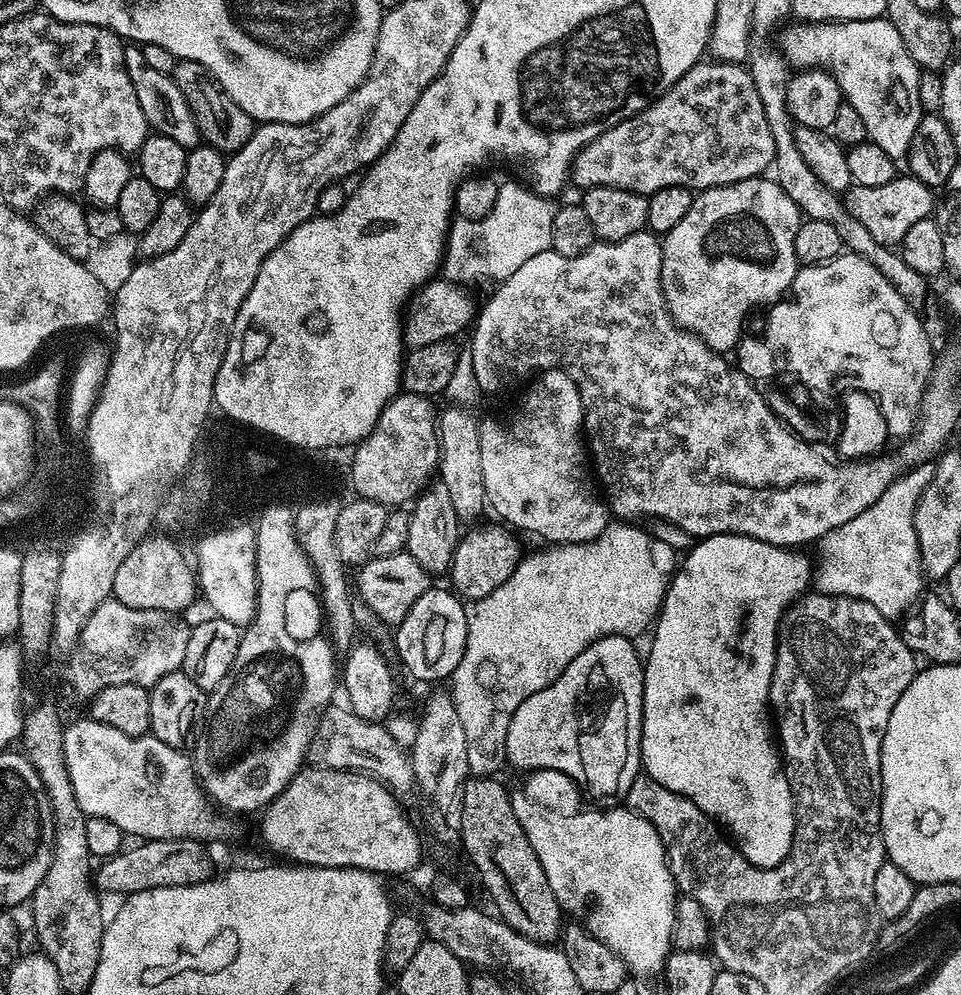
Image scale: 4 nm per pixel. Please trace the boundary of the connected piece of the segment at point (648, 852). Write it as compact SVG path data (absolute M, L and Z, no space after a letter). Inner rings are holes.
M516 790L511 793L512 805L514 806L514 814L518 818L518 822L522 826L522 830L526 834L526 838L530 842L530 846L534 850L534 854L538 858L538 862L542 866L542 870L546 874L546 882L550 882L550 890L554 894L554 898L560 904L561 909L568 908L584 908L593 900L596 903L596 909L589 914L586 919L586 927L592 935L604 941L606 946L610 946L610 950L614 950L614 954L618 954L622 958L625 968L636 978L652 978L648 976L659 977L664 971L664 966L668 962L668 957L674 948L674 925L676 923L676 910L678 907L678 889L672 877L671 870L668 868L668 859L663 842L660 840L654 826L642 817L636 820L639 813L632 811L627 806L620 808L608 808L605 812L583 812L577 810L575 812L554 813L542 806L529 800L523 791Z

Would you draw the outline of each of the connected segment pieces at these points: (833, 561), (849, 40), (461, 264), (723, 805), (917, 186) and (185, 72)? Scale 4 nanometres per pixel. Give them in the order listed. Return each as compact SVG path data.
M935 459L914 466L909 472L904 472L897 480L890 482L890 486L886 486L882 496L872 506L862 510L858 518L850 518L850 522L846 522L841 528L836 528L820 537L818 541L820 564L818 560L814 568L815 591L824 592L828 596L874 597L875 603L880 606L885 606L884 604L908 606L921 595L920 587L926 584L926 580L920 567L920 551L912 519L918 498L922 490L926 490L930 478L934 478L935 469Z
M887 18L866 21L844 21L839 23L809 23L809 22L793 22L794 24L781 27L778 32L778 49L788 60L793 69L803 70L806 68L823 68L832 73L832 76L838 82L838 86L844 91L845 101L854 106L858 110L858 114L862 114L862 126L864 127L867 139L882 148L895 162L900 162L907 157L910 150L910 142L914 138L914 130L918 130L918 122L922 115L922 105L920 102L920 81L922 79L922 69L917 64L916 59L912 57L908 51L908 45L904 43L904 33L893 21Z
M523 183L503 184L496 189L494 206L478 220L456 218L451 221L444 241L446 268L452 271L453 284L470 286L483 280L499 282L510 278L518 266L530 262L534 254L542 254L552 247L555 199L539 196Z
M678 567L672 573L651 633L652 649L643 661L640 762L654 782L684 795L717 825L725 824L727 835L754 868L771 869L792 849L796 798L782 771L768 702L782 620L768 612L764 596L752 596L752 580L756 576L684 576Z
M898 174L892 181L886 182L884 185L868 186L853 183L843 193L842 199L850 214L854 218L858 218L858 221L862 222L863 226L870 230L871 237L876 238L878 242L884 245L896 246L899 245L900 239L906 234L906 230L910 230L910 226L914 226L914 222L922 222L933 215L934 200L932 204L932 196L934 196L933 189L923 184L917 176Z
M177 60L176 69L170 73L173 82L182 90L190 110L200 127L203 143L214 146L220 152L231 154L236 152L252 137L254 121L246 114L246 110L238 107L222 90L222 86L206 71L201 64L193 60Z

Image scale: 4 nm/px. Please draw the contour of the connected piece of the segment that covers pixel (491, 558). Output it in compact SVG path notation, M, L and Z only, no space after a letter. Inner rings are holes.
M496 524L472 528L468 533L465 531L452 552L452 562L446 572L448 576L452 575L451 587L455 595L465 601L475 602L486 598L486 594L498 590L498 586L502 586L502 582L506 582L506 578L510 578L510 574L514 574L514 570L520 565L522 551L511 536L513 533L507 527Z

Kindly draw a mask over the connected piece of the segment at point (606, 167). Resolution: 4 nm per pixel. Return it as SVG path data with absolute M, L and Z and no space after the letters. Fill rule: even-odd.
M711 63L695 64L659 100L652 101L637 116L618 122L594 138L594 142L587 144L573 160L571 183L576 183L580 190L616 187L650 197L666 186L703 190L764 176L775 162L775 142L754 78L744 64Z

